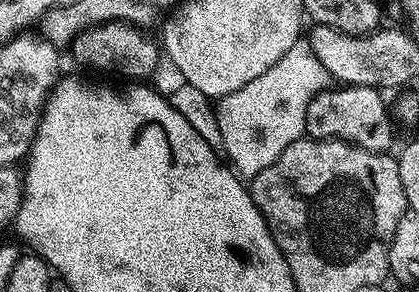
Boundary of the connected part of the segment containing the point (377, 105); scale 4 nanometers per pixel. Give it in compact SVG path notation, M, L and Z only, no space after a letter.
M342 85L341 90L326 88L315 95L311 104L307 104L307 120L305 132L311 138L335 138L338 142L350 142L379 154L390 149L393 142L393 122L389 119L391 110L385 107L380 89L367 86Z

